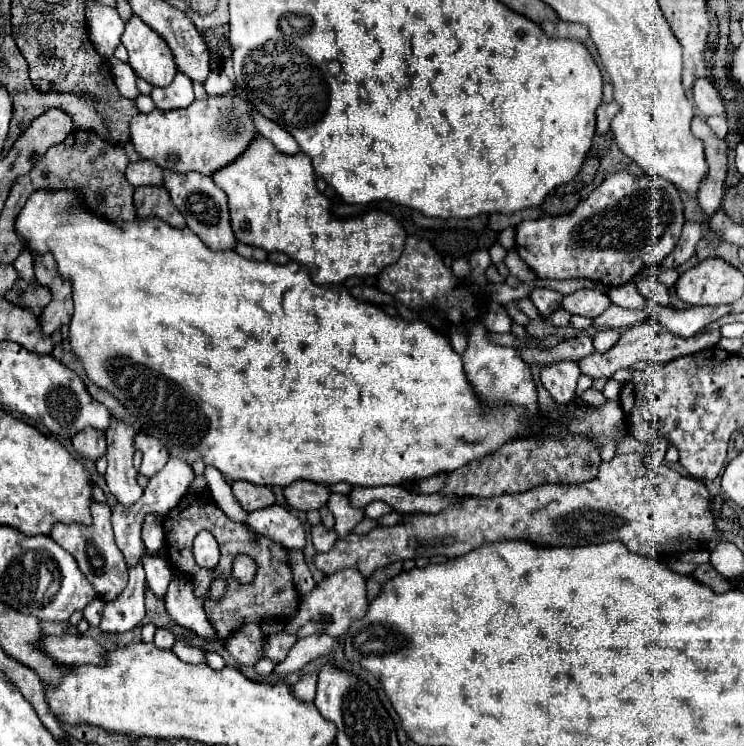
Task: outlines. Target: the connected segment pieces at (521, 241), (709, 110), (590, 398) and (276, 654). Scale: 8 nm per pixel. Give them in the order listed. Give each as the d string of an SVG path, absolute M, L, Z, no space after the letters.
M617 171L595 187L587 199L579 201L571 213L521 221L515 229L515 251L537 277L583 277L619 287L641 269L659 265L675 249L683 223L683 203L673 183Z
M697 79L697 85L693 87L693 95L695 95L697 109L705 117L709 117L709 115L723 115L725 113L723 99L719 97L717 89L713 87L713 83L709 79Z
M589 388L585 392L583 392L580 395L580 399L583 403L593 406L601 406L607 401L601 391L597 391L593 388Z
M281 631L277 635L265 637L261 655L263 655L263 659L271 659L275 663L281 663L281 661L285 661L285 657L287 657L287 653L293 647L295 641L297 641L297 637L289 635L287 631Z

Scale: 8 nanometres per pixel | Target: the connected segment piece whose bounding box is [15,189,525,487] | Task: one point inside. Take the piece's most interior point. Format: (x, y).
(308, 383)

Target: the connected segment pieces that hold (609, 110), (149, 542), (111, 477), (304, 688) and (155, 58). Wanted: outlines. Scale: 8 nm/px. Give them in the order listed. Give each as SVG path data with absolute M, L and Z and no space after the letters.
M615 101L601 103L597 107L597 129L595 129L597 135L605 135L609 131L609 123L617 115L617 111L619 111L619 105Z
M153 515L145 517L145 523L143 523L143 541L145 541L145 545L147 545L147 549L151 553L159 553L159 549L165 545L165 537L163 537L161 529L149 527L149 519L153 519Z
M113 419L107 431L107 487L115 495L117 503L123 507L131 507L139 501L143 489L135 481L137 469L133 467L133 437L135 431L123 423Z
M317 675L303 677L303 679L293 687L293 695L297 695L299 701L313 703L313 699L315 699L315 685L317 685Z
M137 15L125 25L121 43L127 47L127 63L137 77L145 79L153 87L167 87L173 81L177 67L169 45Z

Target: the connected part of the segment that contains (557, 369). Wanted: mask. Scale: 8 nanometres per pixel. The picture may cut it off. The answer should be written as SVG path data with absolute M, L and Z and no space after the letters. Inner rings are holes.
M561 361L557 365L541 367L541 381L551 397L559 403L569 403L577 397L577 379L581 371L575 361Z

